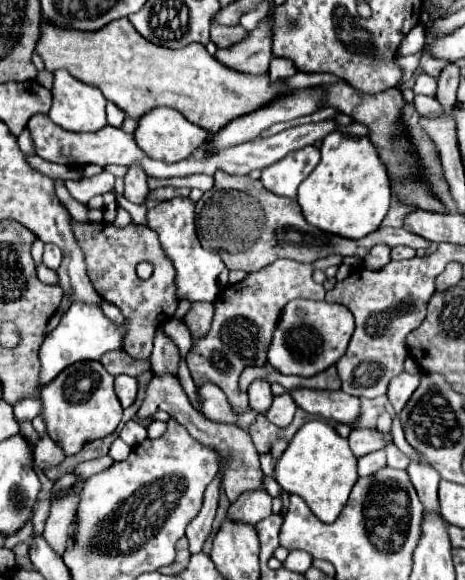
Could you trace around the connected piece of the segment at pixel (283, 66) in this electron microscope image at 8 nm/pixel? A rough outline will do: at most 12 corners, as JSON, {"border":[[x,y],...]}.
{"border":[[273,58],[269,66],[269,80],[289,78],[297,72],[287,58]]}

